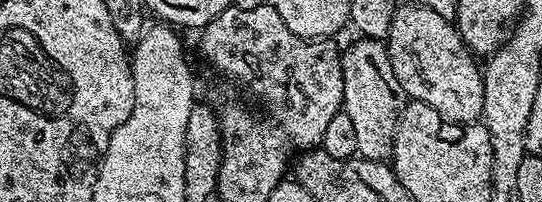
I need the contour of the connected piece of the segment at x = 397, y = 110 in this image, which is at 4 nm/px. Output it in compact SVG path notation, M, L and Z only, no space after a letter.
M357 39L354 45L344 46L341 66L343 112L351 115L351 123L355 126L359 142L357 152L369 161L388 162L393 155L393 140L407 98L403 87L399 87L399 79L395 79L386 42L381 39Z

